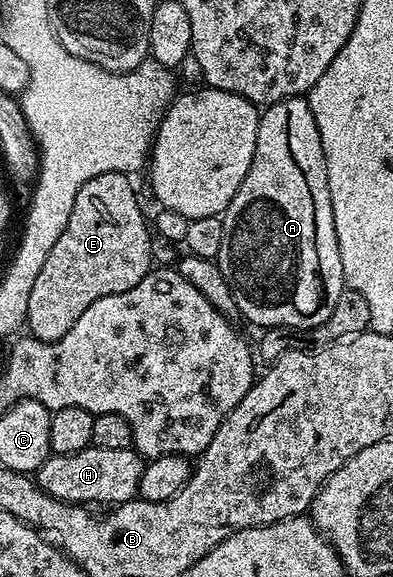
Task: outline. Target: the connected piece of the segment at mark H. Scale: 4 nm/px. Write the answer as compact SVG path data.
M90 445L88 449L75 451L75 455L53 453L37 468L35 480L47 495L71 505L88 506L93 503L89 501L102 501L105 507L116 507L138 496L137 488L146 464L146 458L132 447L114 451Z

